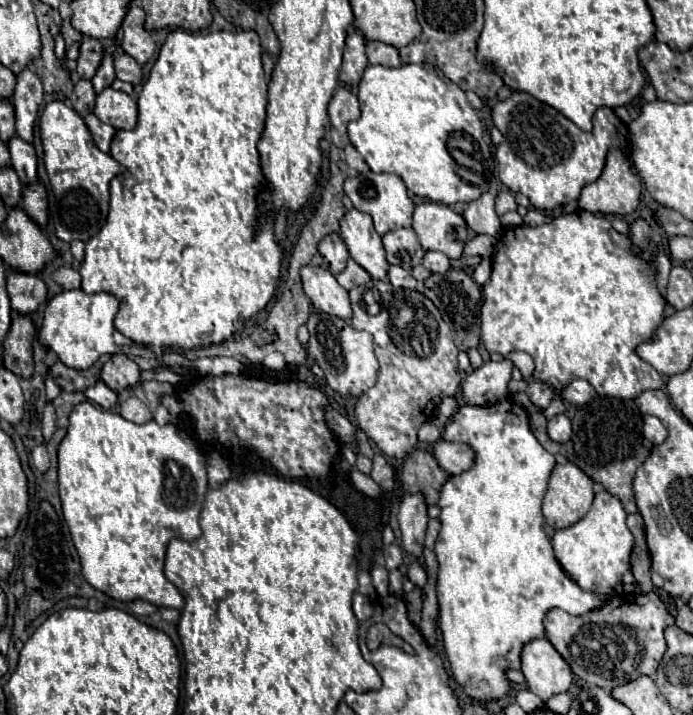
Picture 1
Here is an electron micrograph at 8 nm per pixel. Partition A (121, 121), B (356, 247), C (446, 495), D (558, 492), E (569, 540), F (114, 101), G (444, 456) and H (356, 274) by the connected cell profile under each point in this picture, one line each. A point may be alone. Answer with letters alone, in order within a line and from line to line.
A F
B
C
D
E
G
H

